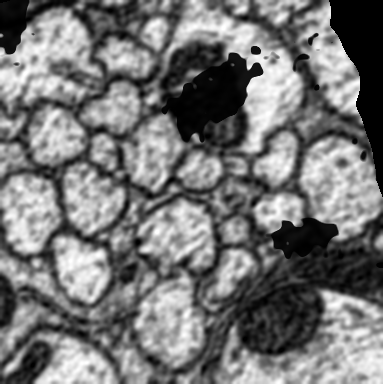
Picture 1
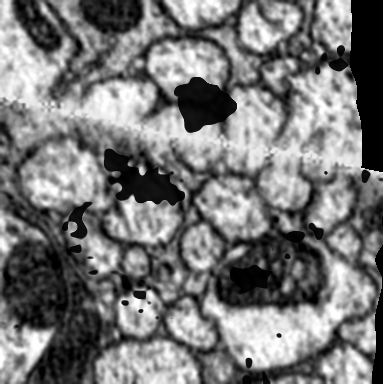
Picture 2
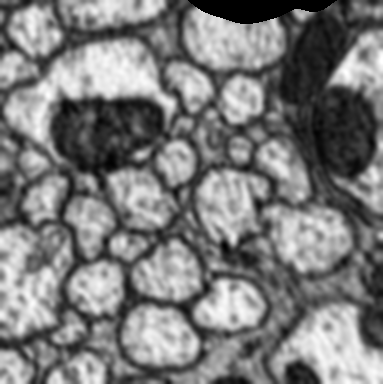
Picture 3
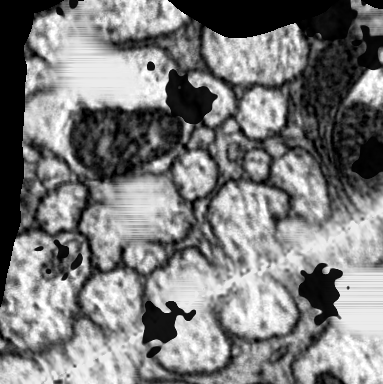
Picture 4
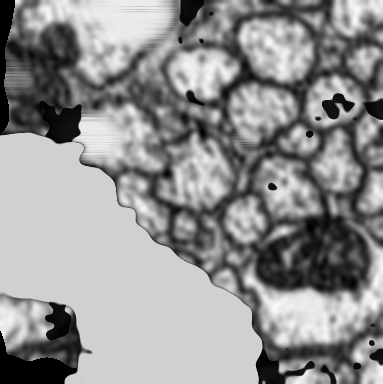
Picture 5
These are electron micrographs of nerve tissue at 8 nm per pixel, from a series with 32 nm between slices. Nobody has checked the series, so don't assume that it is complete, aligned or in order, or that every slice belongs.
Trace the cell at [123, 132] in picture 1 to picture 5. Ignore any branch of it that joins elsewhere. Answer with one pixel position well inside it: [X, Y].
[335, 167]

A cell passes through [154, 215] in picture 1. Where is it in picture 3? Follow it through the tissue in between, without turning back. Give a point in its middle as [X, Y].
[227, 201]

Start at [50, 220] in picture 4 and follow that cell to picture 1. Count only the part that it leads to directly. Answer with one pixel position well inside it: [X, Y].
[121, 57]

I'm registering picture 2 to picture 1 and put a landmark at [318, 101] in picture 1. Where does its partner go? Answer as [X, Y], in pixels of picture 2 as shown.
[235, 379]

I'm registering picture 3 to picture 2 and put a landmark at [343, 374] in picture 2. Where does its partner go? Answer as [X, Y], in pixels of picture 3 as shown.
[39, 29]

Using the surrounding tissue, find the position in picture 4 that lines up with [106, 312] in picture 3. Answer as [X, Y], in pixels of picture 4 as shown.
[121, 326]

